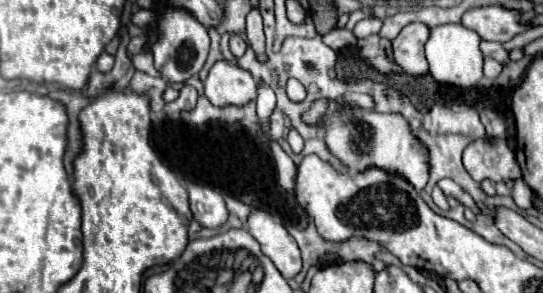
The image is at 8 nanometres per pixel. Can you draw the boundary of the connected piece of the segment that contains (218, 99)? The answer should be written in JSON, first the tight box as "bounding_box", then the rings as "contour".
{"bounding_box":[204,60,258,108],"contour":[[[226,60],[216,62],[204,82],[206,98],[220,108],[244,106],[258,96],[258,82],[248,70],[240,70]]]}

